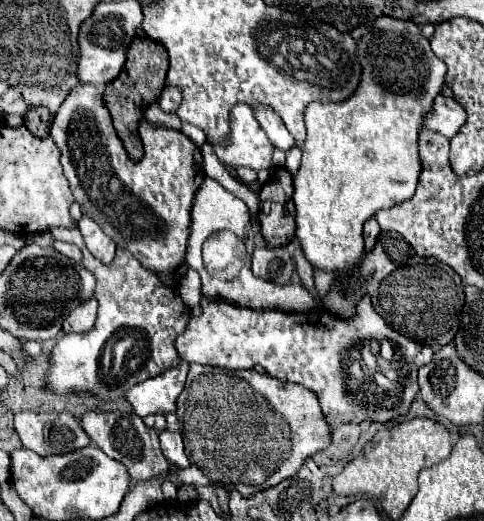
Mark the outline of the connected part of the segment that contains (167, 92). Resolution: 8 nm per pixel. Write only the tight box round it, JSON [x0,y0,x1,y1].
[157,84,181,112]

